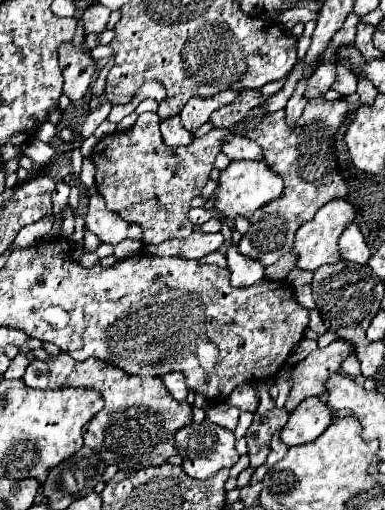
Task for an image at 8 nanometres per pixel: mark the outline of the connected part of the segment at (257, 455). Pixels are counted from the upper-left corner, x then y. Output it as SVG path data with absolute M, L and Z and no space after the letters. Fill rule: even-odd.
M271 380L256 383L260 404L258 404L258 410L254 412L254 420L246 432L250 466L254 466L254 468L264 464L264 460L268 456L268 444L270 444L272 434L278 432L290 418L286 408L276 408L276 402L269 394L273 383Z

